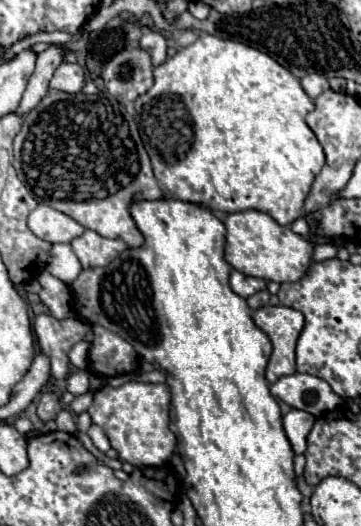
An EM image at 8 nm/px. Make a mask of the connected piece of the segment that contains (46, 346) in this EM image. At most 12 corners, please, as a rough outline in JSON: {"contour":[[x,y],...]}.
{"contour":[[38,315],[34,331],[52,361],[52,377],[70,373],[68,351],[90,325]]}

